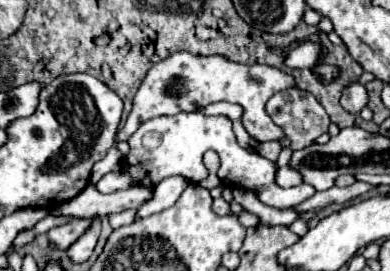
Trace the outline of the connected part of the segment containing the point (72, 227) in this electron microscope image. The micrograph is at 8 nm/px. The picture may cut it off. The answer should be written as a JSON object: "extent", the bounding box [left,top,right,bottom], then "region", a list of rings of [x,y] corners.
{"extent":[47,220,91,250],"region":[[[71,220],[63,226],[57,226],[57,228],[51,228],[47,232],[49,236],[49,244],[57,250],[67,250],[83,232],[87,232],[91,220]]]}

